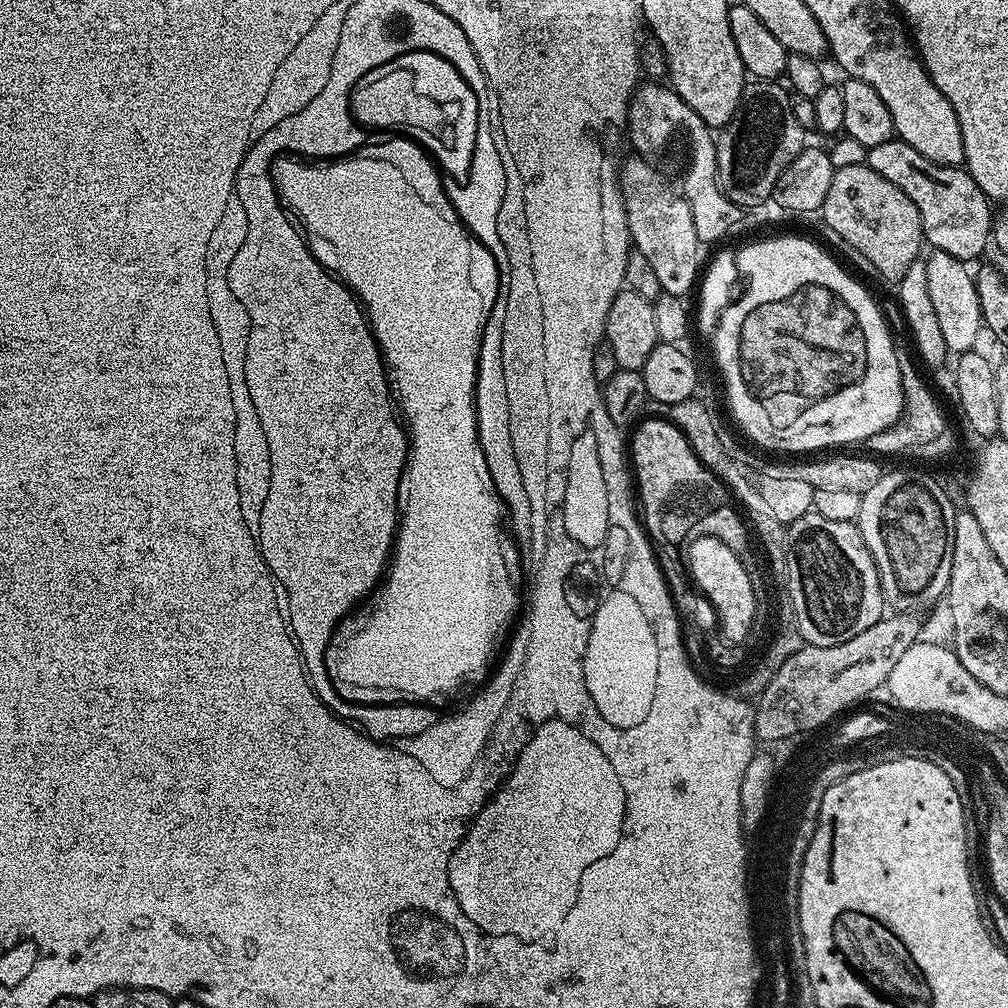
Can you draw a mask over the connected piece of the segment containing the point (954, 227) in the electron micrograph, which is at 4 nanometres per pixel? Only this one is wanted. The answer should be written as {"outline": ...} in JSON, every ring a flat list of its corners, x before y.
{"outline":[[899,138,869,148,866,163,870,170,882,174,886,182,894,182,894,186,898,186,898,190,902,190,914,206,918,206,925,241,932,244,935,251,945,252,965,262,981,259,979,256,983,254,984,247,992,240,994,211,987,194,969,172,960,166,930,162,930,158,922,158,918,150]]}

